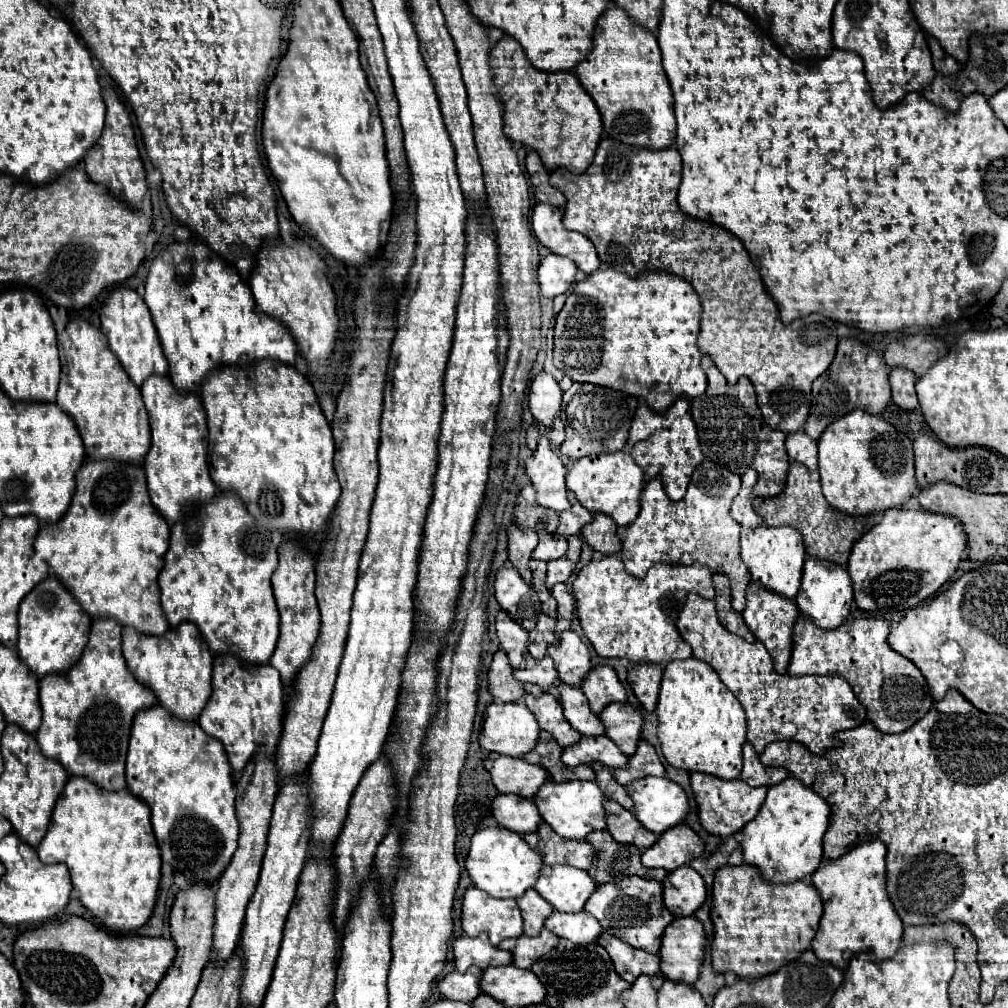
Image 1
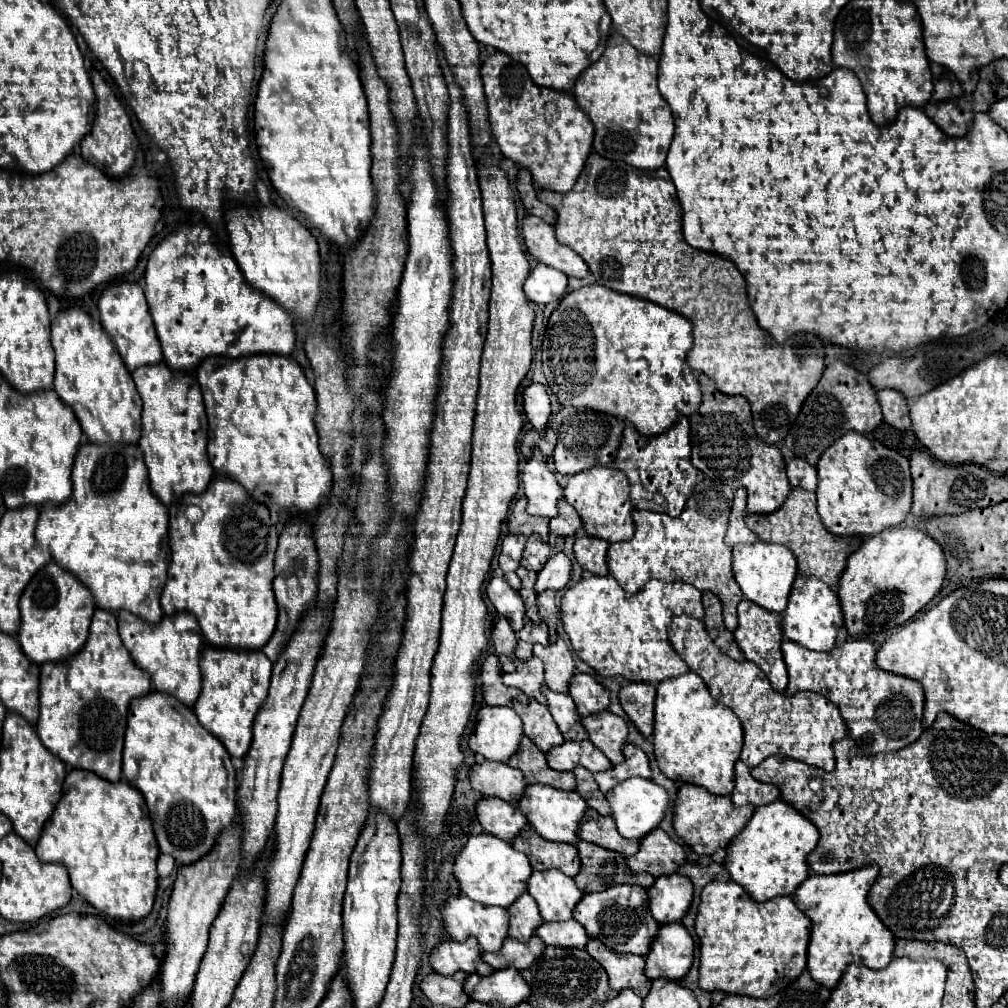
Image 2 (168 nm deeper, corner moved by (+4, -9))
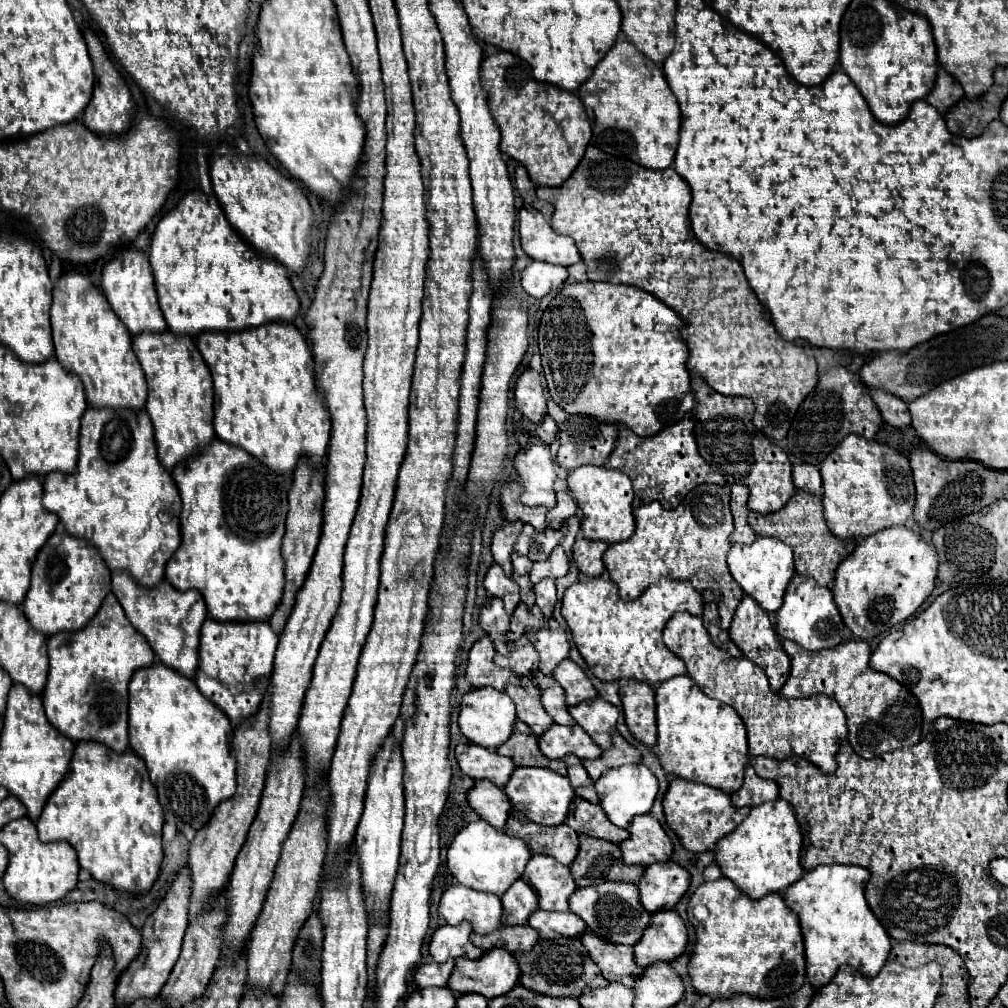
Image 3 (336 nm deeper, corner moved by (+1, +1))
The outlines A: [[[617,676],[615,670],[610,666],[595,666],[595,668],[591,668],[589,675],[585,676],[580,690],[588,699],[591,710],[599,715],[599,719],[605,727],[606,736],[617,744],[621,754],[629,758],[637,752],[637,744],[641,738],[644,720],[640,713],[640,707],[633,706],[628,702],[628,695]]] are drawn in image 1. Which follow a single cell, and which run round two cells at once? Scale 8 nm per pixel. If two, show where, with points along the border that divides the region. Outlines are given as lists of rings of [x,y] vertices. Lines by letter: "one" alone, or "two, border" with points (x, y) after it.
A: two, border (627, 702), (610, 702), (599, 714)

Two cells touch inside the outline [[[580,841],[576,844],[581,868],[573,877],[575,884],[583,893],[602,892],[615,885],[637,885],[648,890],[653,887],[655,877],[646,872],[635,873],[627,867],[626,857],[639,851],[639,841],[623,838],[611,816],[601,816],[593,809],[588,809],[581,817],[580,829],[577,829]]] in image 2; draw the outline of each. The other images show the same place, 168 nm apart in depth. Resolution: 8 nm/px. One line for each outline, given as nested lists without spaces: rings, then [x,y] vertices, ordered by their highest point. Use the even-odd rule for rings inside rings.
[[[588,809],[581,817],[580,829],[577,829],[580,841],[597,844],[624,857],[632,856],[639,851],[639,841],[623,838],[611,816],[601,816],[593,809]]]
[[[579,841],[576,844],[581,868],[573,877],[583,893],[602,892],[615,885],[637,885],[648,890],[655,877],[646,872],[635,873],[627,867],[626,857],[597,844]]]

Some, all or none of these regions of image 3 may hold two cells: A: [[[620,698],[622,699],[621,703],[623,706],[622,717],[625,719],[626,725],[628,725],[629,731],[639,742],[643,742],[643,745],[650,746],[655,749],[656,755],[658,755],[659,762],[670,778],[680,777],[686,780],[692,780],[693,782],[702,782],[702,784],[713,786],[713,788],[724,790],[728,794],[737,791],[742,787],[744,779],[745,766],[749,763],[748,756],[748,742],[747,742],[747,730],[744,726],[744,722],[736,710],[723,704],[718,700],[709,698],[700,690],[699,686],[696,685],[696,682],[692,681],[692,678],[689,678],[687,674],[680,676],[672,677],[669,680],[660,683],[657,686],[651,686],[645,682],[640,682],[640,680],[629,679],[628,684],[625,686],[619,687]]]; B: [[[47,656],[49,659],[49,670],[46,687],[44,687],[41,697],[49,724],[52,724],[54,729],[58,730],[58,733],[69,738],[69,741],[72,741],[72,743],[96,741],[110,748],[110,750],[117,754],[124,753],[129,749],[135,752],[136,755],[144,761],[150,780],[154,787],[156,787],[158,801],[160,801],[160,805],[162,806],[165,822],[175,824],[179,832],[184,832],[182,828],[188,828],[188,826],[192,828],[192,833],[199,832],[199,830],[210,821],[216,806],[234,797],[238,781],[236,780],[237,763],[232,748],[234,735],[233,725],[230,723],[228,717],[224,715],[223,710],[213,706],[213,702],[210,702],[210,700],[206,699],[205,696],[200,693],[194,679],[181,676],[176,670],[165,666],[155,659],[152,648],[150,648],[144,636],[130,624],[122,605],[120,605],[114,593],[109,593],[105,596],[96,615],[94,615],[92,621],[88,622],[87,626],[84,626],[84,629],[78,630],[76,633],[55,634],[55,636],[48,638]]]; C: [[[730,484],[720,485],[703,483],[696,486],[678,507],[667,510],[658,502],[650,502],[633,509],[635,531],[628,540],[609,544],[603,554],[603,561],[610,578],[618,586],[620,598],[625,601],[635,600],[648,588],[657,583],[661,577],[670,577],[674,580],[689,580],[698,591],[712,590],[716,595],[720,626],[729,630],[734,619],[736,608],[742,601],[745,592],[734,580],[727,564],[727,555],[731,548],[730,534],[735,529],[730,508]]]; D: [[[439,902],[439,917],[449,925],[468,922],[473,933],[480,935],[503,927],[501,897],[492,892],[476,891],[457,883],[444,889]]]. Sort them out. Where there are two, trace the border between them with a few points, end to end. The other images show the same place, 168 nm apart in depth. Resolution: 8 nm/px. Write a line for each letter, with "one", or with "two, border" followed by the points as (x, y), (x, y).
A: two, border (656, 686), (654, 688), (656, 719), (654, 747)
B: two, border (156, 660), (150, 665), (138, 669), (131, 676), (127, 685), (127, 736), (129, 748)
C: one
D: one

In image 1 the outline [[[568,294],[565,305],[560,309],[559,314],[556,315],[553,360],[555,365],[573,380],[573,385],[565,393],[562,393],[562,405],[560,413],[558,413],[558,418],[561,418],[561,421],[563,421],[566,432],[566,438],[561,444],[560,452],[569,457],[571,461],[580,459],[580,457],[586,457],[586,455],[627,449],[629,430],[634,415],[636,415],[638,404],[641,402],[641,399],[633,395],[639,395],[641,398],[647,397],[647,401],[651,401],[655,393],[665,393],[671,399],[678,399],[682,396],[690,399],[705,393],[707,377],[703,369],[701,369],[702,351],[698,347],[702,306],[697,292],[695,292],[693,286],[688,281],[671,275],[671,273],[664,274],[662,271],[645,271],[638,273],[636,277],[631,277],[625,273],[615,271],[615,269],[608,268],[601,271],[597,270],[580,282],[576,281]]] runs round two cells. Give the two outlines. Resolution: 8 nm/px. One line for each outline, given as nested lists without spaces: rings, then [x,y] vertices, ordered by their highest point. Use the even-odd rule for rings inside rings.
[[[608,268],[601,271],[597,270],[580,282],[576,281],[568,294],[565,305],[560,309],[559,314],[556,315],[553,360],[555,365],[571,377],[570,379],[573,382],[604,385],[617,391],[624,391],[629,395],[639,395],[641,398],[647,397],[647,401],[651,401],[655,393],[665,393],[671,399],[678,399],[682,396],[690,399],[705,393],[707,377],[703,369],[701,369],[702,351],[698,347],[702,306],[697,292],[695,292],[693,286],[688,281],[671,275],[671,273],[664,274],[662,271],[645,271],[638,273],[636,277],[631,277],[625,273],[615,271],[615,269]]]
[[[573,382],[573,385],[562,393],[562,405],[558,413],[566,432],[560,452],[572,461],[586,455],[627,449],[629,430],[640,402],[641,399],[633,395],[604,385]]]

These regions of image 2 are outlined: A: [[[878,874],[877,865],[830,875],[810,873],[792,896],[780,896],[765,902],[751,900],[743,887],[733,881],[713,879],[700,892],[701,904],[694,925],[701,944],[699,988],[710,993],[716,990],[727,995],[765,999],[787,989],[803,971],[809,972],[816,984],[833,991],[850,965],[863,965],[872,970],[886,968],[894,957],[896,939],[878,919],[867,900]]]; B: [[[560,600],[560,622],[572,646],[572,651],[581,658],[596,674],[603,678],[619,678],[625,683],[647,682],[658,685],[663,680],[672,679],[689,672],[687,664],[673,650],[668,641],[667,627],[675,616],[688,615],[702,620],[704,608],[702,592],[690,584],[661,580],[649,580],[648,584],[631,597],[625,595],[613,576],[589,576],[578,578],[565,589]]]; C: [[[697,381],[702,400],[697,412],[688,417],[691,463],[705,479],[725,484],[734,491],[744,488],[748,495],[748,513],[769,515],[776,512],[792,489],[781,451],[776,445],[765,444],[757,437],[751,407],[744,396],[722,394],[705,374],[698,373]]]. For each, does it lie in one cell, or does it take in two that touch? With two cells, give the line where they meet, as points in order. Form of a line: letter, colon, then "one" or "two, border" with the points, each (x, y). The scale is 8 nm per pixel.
A: two, border (792, 896), (795, 905), (810, 921), (810, 935), (806, 947), (806, 970)
B: one
C: one

